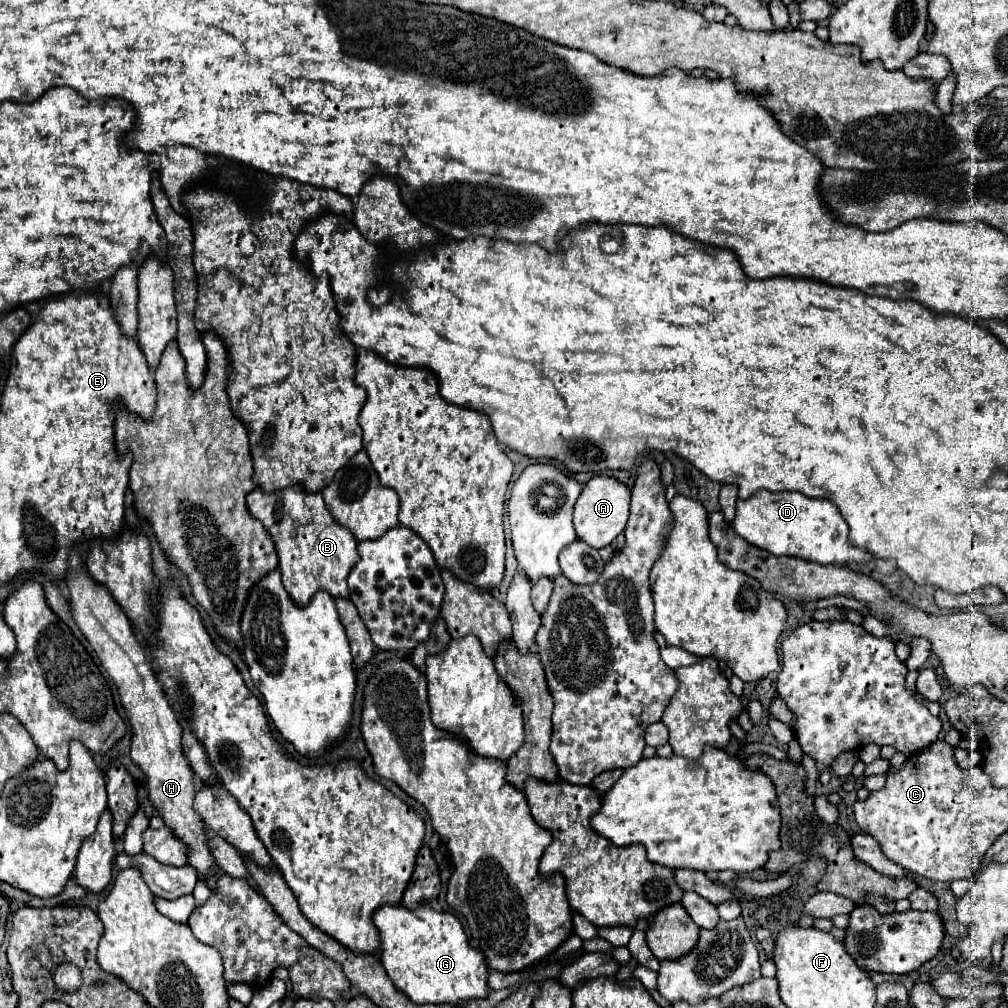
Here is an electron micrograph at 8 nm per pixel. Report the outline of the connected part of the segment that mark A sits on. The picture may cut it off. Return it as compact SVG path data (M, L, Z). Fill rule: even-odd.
M596 476L586 484L584 492L580 494L574 506L576 536L596 550L606 548L616 540L618 534L624 532L628 516L630 516L630 488L614 478Z

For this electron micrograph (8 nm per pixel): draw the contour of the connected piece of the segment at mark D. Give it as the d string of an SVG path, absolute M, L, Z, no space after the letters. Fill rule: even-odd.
M758 490L758 494L750 496L748 500L738 500L736 504L736 518L732 528L740 538L750 542L752 546L764 548L774 556L796 556L802 560L818 562L818 564L846 564L846 562L868 562L872 556L866 550L856 548L848 542L848 526L840 514L840 510L824 498L808 498L802 492L768 492Z

